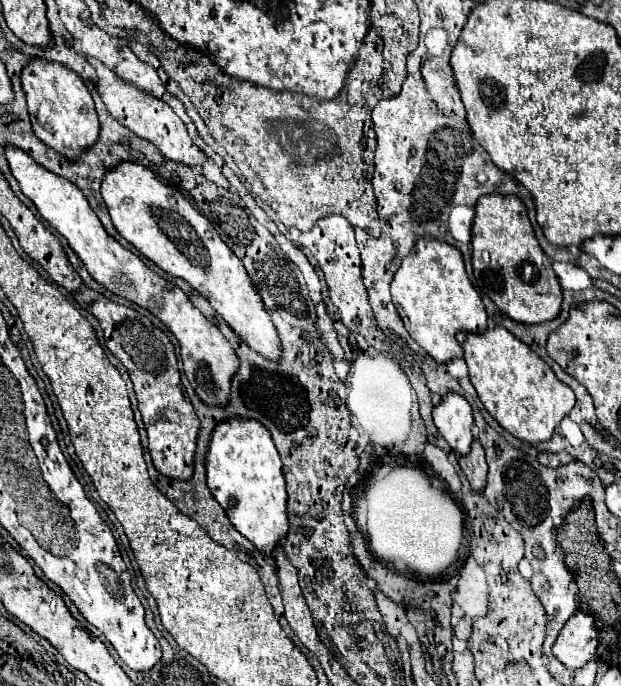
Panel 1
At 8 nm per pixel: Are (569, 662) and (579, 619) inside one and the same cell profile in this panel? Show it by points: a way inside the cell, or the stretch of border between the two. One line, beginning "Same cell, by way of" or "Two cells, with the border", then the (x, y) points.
Same cell, by way of (581, 641)

